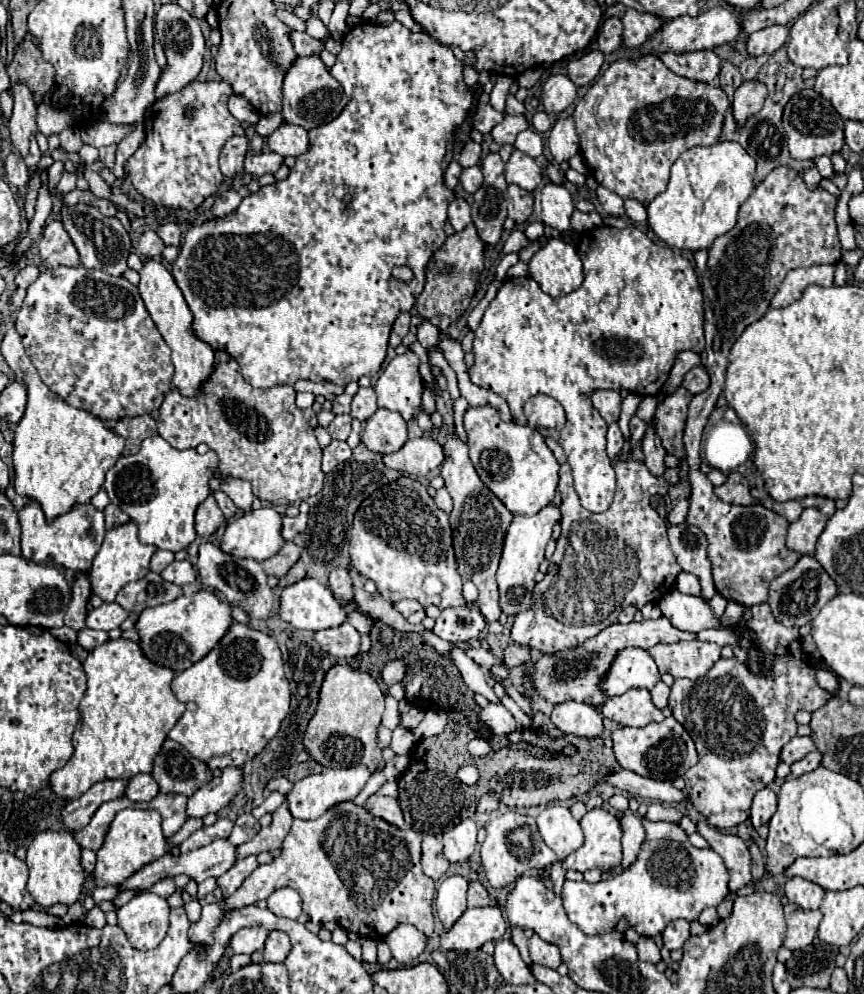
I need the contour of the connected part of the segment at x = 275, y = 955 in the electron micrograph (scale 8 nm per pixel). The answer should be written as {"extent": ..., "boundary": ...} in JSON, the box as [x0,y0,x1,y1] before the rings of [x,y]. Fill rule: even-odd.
{"extent":[263,930,291,962],"boundary":[[[277,930],[269,932],[269,936],[265,940],[265,950],[263,950],[265,962],[283,962],[289,952],[291,952],[289,936],[285,932],[277,932]]]}

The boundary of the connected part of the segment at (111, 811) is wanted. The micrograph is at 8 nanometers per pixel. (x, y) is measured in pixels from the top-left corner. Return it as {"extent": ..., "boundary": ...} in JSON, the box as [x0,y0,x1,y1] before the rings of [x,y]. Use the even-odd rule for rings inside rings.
{"extent":[75,796,155,852],"boundary":[[[125,796],[115,798],[115,800],[109,800],[109,802],[101,804],[101,806],[97,808],[97,812],[95,812],[93,818],[91,818],[91,822],[89,822],[85,828],[81,828],[81,830],[75,834],[75,838],[77,838],[77,842],[79,842],[81,848],[89,848],[89,850],[97,852],[97,850],[101,848],[103,838],[105,838],[105,834],[107,834],[107,830],[109,830],[109,824],[113,822],[113,818],[115,818],[117,812],[121,812],[123,808],[149,808],[149,806],[153,808],[155,804],[153,804],[153,802],[149,802],[149,804],[131,802],[131,800],[127,800]]]}

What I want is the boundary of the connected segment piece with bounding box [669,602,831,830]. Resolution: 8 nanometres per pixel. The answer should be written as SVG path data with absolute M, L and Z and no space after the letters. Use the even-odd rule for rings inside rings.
M767 602L751 606L749 610L751 618L747 620L745 626L756 634L756 647L764 655L763 663L769 666L766 673L753 674L737 658L731 658L731 660L721 658L709 670L707 678L699 678L695 682L689 678L675 680L675 684L671 686L671 696L669 696L669 708L673 710L675 720L679 720L687 728L687 732L695 740L695 746L699 752L697 766L689 768L687 774L683 776L687 782L685 792L689 794L693 808L697 812L701 812L707 818L707 822L719 830L729 830L729 828L745 822L749 818L749 808L751 808L753 796L761 788L765 788L769 782L775 780L779 752L797 734L795 712L803 709L812 713L831 698L831 694L817 684L817 678L815 678L817 670L807 664L807 656L801 648L799 628L787 628L787 626L779 624L771 616L771 608Z

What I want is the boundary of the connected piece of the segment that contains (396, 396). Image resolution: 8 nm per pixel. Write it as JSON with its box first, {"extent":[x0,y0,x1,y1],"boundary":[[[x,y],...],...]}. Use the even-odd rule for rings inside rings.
{"extent":[375,350,423,422],"boundary":[[[407,350],[395,356],[383,374],[377,378],[375,394],[377,406],[399,412],[407,422],[415,418],[421,410],[423,380],[419,374],[419,358],[415,352]]]}

